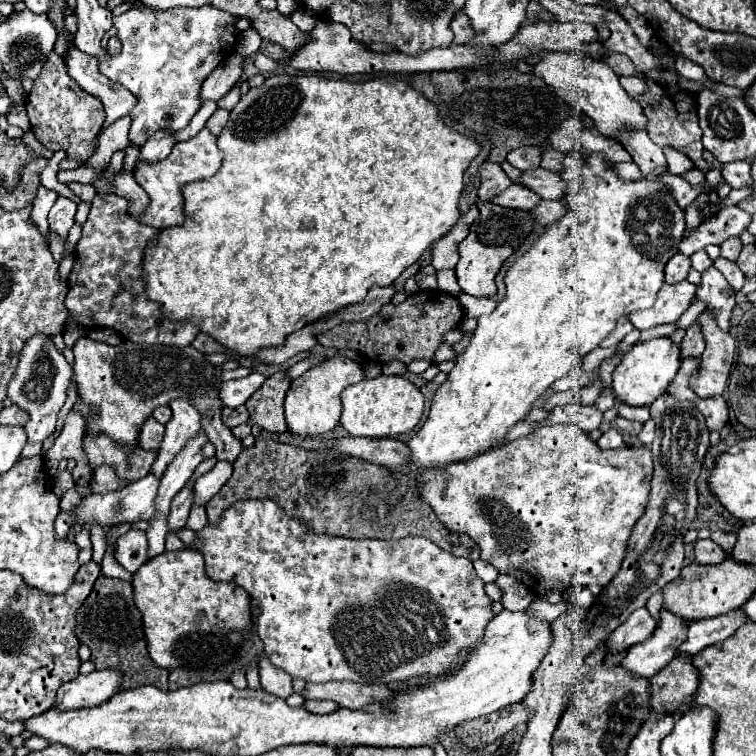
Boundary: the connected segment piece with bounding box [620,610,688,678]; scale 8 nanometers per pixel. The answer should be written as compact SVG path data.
M662 610L654 634L646 642L632 646L620 664L636 678L652 678L674 658L676 648L686 638L686 626L686 620Z

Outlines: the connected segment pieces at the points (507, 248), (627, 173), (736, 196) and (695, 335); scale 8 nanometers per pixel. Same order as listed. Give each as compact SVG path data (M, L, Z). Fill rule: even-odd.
M480 202L476 206L480 208L480 216L470 226L470 234L466 236L466 240L458 246L460 260L456 264L456 278L458 278L460 288L466 294L472 294L472 296L494 296L496 294L494 278L496 278L502 262L530 234L530 230L534 228L534 222L528 216L528 212L522 212L522 210L502 208L502 206L496 206L492 202Z
M630 162L630 164L618 164L616 168L618 168L618 172L622 174L624 180L638 180L642 176L640 170L638 170L638 166L634 162Z
M746 186L746 188L734 188L734 190L730 192L730 196L728 196L726 200L722 200L722 204L724 204L724 206L732 206L732 204L740 202L746 194L752 194L752 186Z
M694 322L688 330L684 340L680 342L680 354L684 358L698 358L704 352L704 338L700 334L700 326Z

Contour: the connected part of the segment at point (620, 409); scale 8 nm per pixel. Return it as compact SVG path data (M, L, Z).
M616 404L614 406L618 416L630 420L630 422L646 422L650 420L650 412L648 412L648 406L642 406L642 408L632 408L632 406L622 406L622 404Z

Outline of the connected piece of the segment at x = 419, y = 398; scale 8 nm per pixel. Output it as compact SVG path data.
M378 376L374 380L362 380L348 386L342 392L342 418L340 424L350 436L366 438L388 438L410 432L418 426L424 414L424 394L404 376Z

